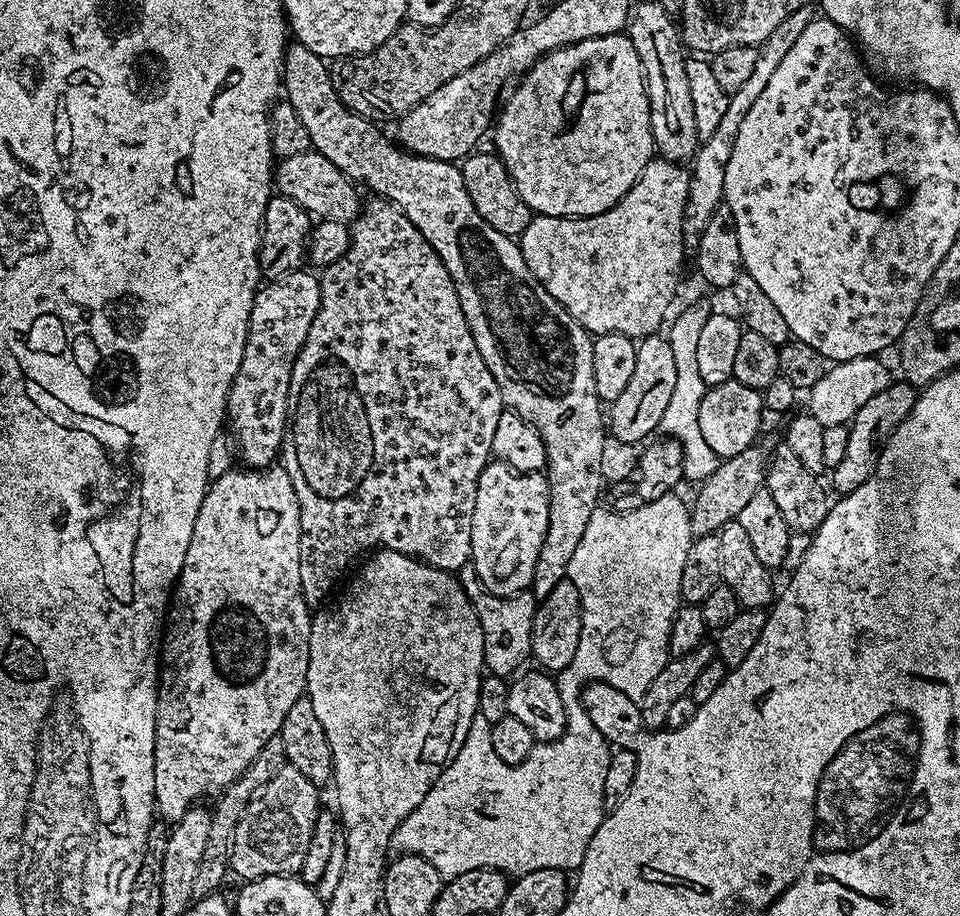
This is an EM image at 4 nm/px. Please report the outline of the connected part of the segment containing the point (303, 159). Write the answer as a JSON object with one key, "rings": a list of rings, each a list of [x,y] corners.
{"rings":[[[315,150],[283,157],[274,168],[274,188],[279,195],[290,198],[290,202],[298,202],[316,220],[348,224],[355,220],[362,207],[362,199],[356,194],[357,185],[330,158]]]}

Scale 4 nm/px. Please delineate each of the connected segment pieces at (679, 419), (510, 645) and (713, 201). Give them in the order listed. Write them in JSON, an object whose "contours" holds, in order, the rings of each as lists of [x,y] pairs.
{"contours":[[[[700,302],[694,306],[687,305],[678,316],[673,317],[669,323],[670,330],[667,329],[666,335],[670,342],[670,350],[673,351],[674,366],[677,367],[677,381],[674,382],[673,397],[670,398],[669,405],[663,415],[659,429],[671,439],[675,439],[683,448],[684,475],[688,480],[702,482],[717,469],[720,457],[714,454],[706,444],[705,438],[698,425],[698,411],[701,400],[705,396],[708,387],[702,381],[697,365],[697,343],[699,335],[704,327],[712,308],[706,303]]],[[[470,566],[459,569],[458,579],[482,626],[485,669],[494,675],[511,677],[525,667],[524,659],[527,661],[532,655],[532,627],[538,603],[536,597],[531,591],[520,592],[516,596],[495,596],[485,590],[478,574]]],[[[805,6],[797,10],[794,14],[787,16],[774,34],[766,38],[763,44],[759,45],[758,62],[754,62],[754,71],[750,78],[746,78],[746,83],[739,90],[731,93],[726,106],[726,115],[721,119],[720,125],[714,130],[710,138],[706,138],[697,147],[695,156],[690,161],[690,175],[688,178],[688,205],[684,211],[684,246],[685,249],[695,250],[700,241],[702,230],[706,228],[706,222],[714,214],[724,199],[724,183],[726,182],[726,162],[730,162],[730,153],[734,150],[734,138],[738,138],[738,129],[742,126],[746,114],[750,114],[750,106],[758,102],[762,90],[766,90],[766,82],[770,82],[774,70],[782,63],[782,58],[790,54],[794,42],[798,42],[798,34],[806,30],[808,23],[814,18],[811,7]]]]}

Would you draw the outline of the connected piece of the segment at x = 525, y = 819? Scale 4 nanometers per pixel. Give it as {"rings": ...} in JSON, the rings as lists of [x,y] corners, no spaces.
{"rings":[[[676,494],[659,496],[657,500],[652,500],[637,508],[629,507],[628,512],[611,512],[610,509],[604,507],[597,507],[596,512],[590,514],[590,523],[586,526],[586,534],[582,534],[582,542],[578,542],[578,547],[574,550],[574,558],[570,558],[570,566],[568,567],[569,577],[584,576],[584,584],[582,583],[584,629],[578,638],[578,651],[574,653],[570,666],[561,670],[555,677],[558,690],[562,694],[562,702],[568,711],[566,730],[560,735],[559,740],[545,740],[536,743],[521,764],[507,764],[502,762],[502,758],[498,758],[498,754],[494,754],[494,742],[490,742],[490,725],[486,718],[477,714],[470,722],[470,730],[466,730],[466,742],[462,742],[462,750],[458,750],[456,757],[445,766],[442,774],[434,782],[434,786],[430,786],[426,798],[422,798],[420,805],[394,830],[392,848],[400,854],[426,858],[426,862],[430,862],[430,866],[434,866],[434,870],[438,870],[440,876],[451,878],[458,874],[466,874],[466,870],[478,870],[479,868],[495,868],[496,871],[511,874],[513,877],[525,876],[528,872],[546,870],[547,868],[579,869],[582,858],[586,858],[586,846],[590,846],[590,838],[594,838],[594,830],[598,830],[598,826],[605,818],[604,787],[606,786],[606,766],[610,755],[610,744],[594,726],[594,722],[590,722],[588,711],[580,703],[580,693],[583,692],[585,684],[591,684],[594,680],[606,682],[610,686],[614,686],[614,690],[627,692],[637,702],[644,697],[646,690],[650,690],[650,682],[654,682],[654,678],[658,678],[662,666],[666,666],[666,662],[670,658],[668,650],[670,626],[676,617],[676,611],[682,606],[680,598],[682,565],[686,563],[686,554],[690,550],[694,537],[689,505],[683,504]]]}

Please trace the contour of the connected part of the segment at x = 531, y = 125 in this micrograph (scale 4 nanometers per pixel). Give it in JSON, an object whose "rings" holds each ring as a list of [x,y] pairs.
{"rings":[[[627,34],[590,38],[549,52],[520,77],[507,96],[494,120],[494,152],[512,176],[512,184],[522,202],[533,213],[542,216],[602,214],[632,189],[642,170],[654,158],[656,143],[650,126],[648,81],[644,78],[638,50],[634,50],[634,42]]]}

